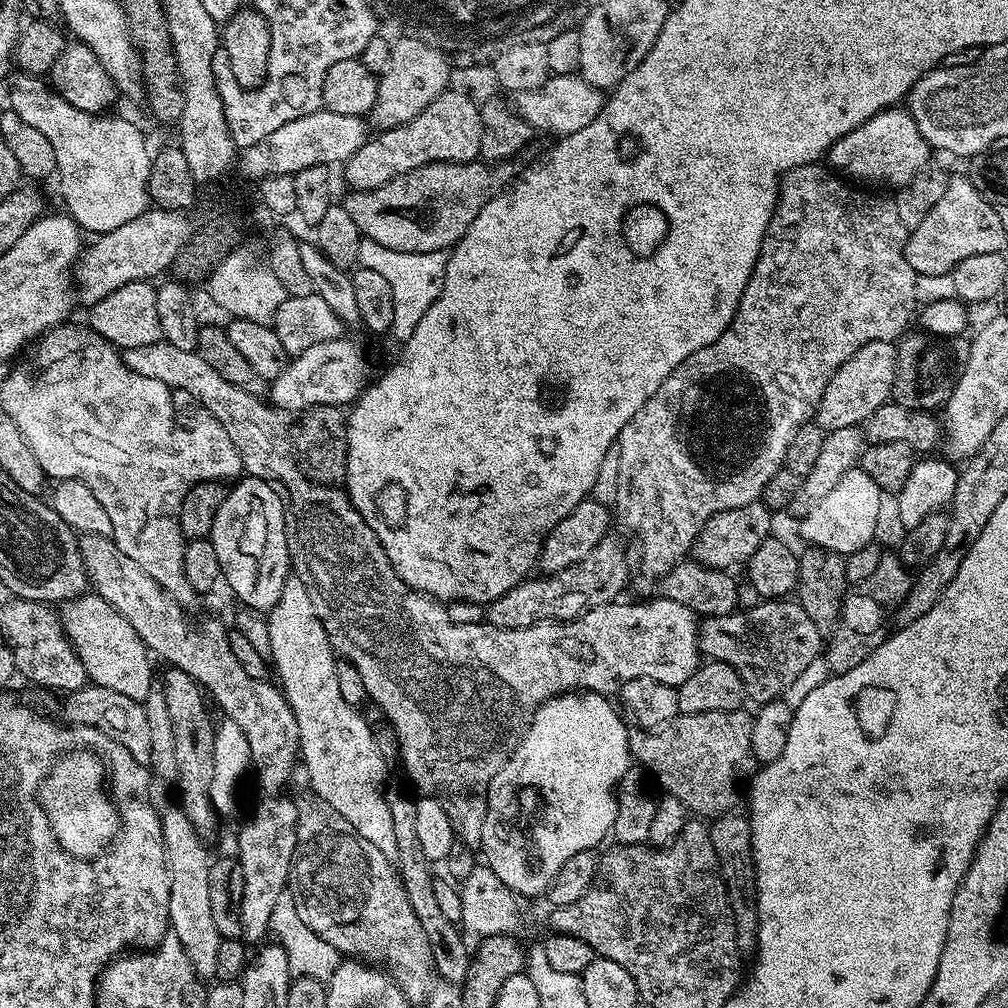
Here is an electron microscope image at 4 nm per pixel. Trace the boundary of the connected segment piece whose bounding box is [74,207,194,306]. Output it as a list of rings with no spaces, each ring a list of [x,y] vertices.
[[[153,207],[132,222],[95,237],[92,245],[81,251],[74,265],[74,292],[85,306],[102,302],[106,294],[114,294],[118,286],[139,280],[151,281],[159,272],[167,273],[182,246],[193,234],[191,215],[183,212],[167,212]]]

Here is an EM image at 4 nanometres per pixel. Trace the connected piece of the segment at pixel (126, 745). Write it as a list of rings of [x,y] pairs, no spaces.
[[[89,683],[76,692],[63,697],[64,716],[69,725],[95,728],[108,740],[113,740],[124,748],[125,753],[137,764],[150,762],[150,725],[146,723],[146,710],[141,701],[126,698],[118,690],[106,690],[106,686]]]

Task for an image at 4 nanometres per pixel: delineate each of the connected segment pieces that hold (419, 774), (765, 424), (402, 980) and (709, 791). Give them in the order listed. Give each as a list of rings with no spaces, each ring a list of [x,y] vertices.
[[[161,342],[150,346],[137,344],[127,349],[122,357],[124,363],[130,366],[130,370],[134,370],[134,374],[142,374],[142,378],[158,378],[167,388],[173,389],[177,393],[185,392],[186,395],[193,396],[217,420],[215,423],[224,428],[226,434],[230,434],[230,442],[234,442],[234,446],[244,463],[244,472],[262,482],[266,482],[280,495],[280,499],[284,501],[284,529],[286,530],[286,546],[288,547],[290,568],[295,579],[300,580],[302,586],[306,586],[306,594],[310,594],[310,602],[314,602],[314,614],[320,619],[326,634],[330,638],[332,651],[336,653],[337,657],[349,660],[354,666],[354,670],[358,670],[358,675],[362,678],[362,686],[366,686],[368,700],[375,707],[381,709],[383,719],[387,721],[392,732],[395,733],[397,742],[400,744],[398,756],[399,759],[404,759],[404,772],[408,775],[409,782],[421,792],[419,794],[421,797],[435,797],[435,799],[439,800],[440,805],[446,810],[446,818],[450,818],[453,837],[463,847],[475,849],[479,845],[482,838],[482,826],[488,809],[488,787],[490,782],[494,778],[494,774],[498,774],[498,770],[508,761],[509,756],[516,749],[521,736],[532,722],[532,715],[536,713],[541,704],[551,700],[554,696],[572,694],[577,690],[583,690],[585,693],[612,694],[622,684],[643,678],[677,689],[682,682],[686,682],[686,678],[690,678],[690,674],[694,674],[696,668],[700,667],[702,663],[702,653],[700,651],[701,621],[696,613],[686,606],[682,606],[682,602],[674,602],[667,598],[648,600],[645,604],[611,602],[590,609],[576,620],[564,623],[534,624],[528,628],[496,628],[487,622],[472,625],[452,624],[450,618],[447,617],[447,607],[441,601],[433,600],[431,596],[425,596],[423,592],[415,592],[410,586],[406,586],[406,582],[402,582],[398,578],[398,574],[392,568],[392,563],[386,558],[374,530],[370,530],[370,526],[366,526],[362,514],[358,514],[358,510],[353,508],[352,499],[348,497],[347,491],[340,486],[316,484],[310,478],[306,478],[306,474],[296,463],[295,452],[292,451],[289,421],[287,424],[284,421],[287,419],[271,403],[265,402],[261,397],[250,394],[238,386],[234,386],[234,382],[226,382],[226,378],[222,378],[222,374],[214,371],[200,357],[200,353],[197,351],[178,350],[178,346]]]
[[[820,162],[792,168],[782,177],[780,197],[776,199],[776,212],[772,215],[756,265],[753,266],[750,278],[746,282],[746,290],[742,294],[740,305],[730,326],[717,340],[710,342],[710,346],[690,354],[686,362],[679,364],[674,374],[670,374],[670,378],[666,378],[666,382],[658,386],[658,390],[648,399],[646,406],[642,406],[642,410],[638,410],[638,414],[634,414],[634,418],[630,418],[630,422],[626,422],[626,426],[621,430],[618,441],[620,450],[618,494],[614,516],[618,524],[620,520],[621,526],[630,535],[636,536],[636,544],[640,547],[640,572],[646,579],[659,581],[667,576],[675,565],[681,563],[691,553],[692,544],[704,528],[704,523],[714,514],[757,503],[763,497],[764,488],[770,482],[770,478],[774,478],[774,474],[778,474],[784,468],[786,450],[790,450],[790,442],[794,442],[798,430],[815,417],[816,407],[822,402],[822,394],[830,378],[834,378],[838,366],[842,366],[842,362],[846,362],[862,346],[866,346],[866,342],[899,341],[909,327],[907,324],[911,320],[913,323],[914,313],[918,308],[915,296],[917,274],[910,266],[910,262],[906,262],[904,253],[904,243],[908,240],[910,229],[902,226],[902,218],[898,218],[896,205],[889,197],[888,200],[884,197],[887,195],[851,186],[856,187],[845,182],[835,171],[829,170]]]
[[[315,792],[295,793],[294,799],[296,853],[290,892],[302,922],[345,957],[379,962],[413,1006],[427,1005],[432,983],[438,980],[434,956],[393,863]]]
[[[743,708],[738,711],[679,715],[661,732],[634,728],[628,734],[628,748],[635,759],[637,756],[641,760],[639,763],[650,776],[652,771],[651,779],[656,779],[667,795],[680,799],[689,813],[700,818],[722,816],[731,813],[739,800],[741,803],[742,785],[758,768],[751,745],[753,715],[747,712]]]

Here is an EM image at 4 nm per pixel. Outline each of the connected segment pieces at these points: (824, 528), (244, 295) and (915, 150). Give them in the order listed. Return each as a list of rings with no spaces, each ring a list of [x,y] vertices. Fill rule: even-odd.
[[[854,467],[842,476],[826,497],[809,508],[807,515],[801,517],[800,534],[808,541],[806,543],[824,551],[843,556],[853,553],[875,539],[882,499],[883,493],[874,480],[862,468]]]
[[[244,248],[233,249],[212,271],[211,277],[205,281],[204,290],[220,309],[228,313],[226,315],[268,327],[273,325],[278,308],[288,297],[282,282],[265,265],[257,267]]]
[[[893,106],[884,108],[874,114],[874,118],[862,122],[862,126],[850,130],[850,134],[838,138],[838,142],[828,149],[826,160],[841,177],[861,180],[856,182],[880,190],[888,190],[884,189],[888,187],[899,190],[929,167],[928,155],[930,149],[926,138],[922,138],[918,130],[918,122],[914,122],[907,107]]]

